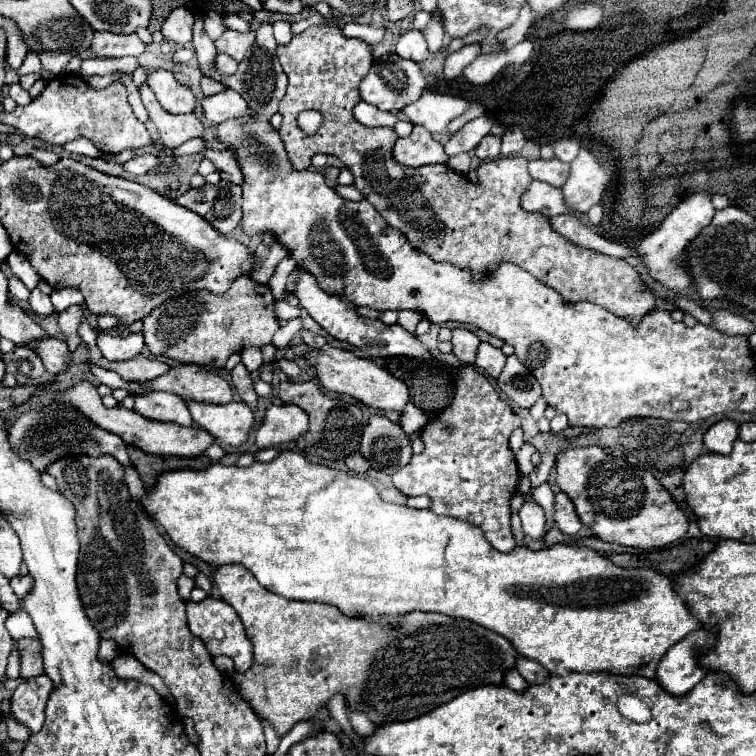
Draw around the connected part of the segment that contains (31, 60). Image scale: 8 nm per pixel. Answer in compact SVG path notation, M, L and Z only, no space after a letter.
M27 51L25 61L23 61L21 69L19 69L19 75L27 75L31 73L37 73L45 82L49 82L52 79L51 75L44 75L44 69L42 68L41 63L39 63L39 55L37 55L37 51Z

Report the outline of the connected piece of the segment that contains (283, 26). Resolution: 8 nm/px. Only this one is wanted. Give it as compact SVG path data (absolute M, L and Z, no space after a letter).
M276 21L273 23L273 34L277 44L287 44L293 37L291 24L288 21Z

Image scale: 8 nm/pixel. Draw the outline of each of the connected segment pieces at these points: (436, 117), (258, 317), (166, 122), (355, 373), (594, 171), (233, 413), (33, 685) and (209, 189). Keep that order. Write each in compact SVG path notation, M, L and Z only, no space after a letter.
M423 91L421 97L401 109L401 113L413 123L423 125L431 133L445 133L451 119L461 117L471 107L469 101L433 91Z
M241 277L221 295L211 291L193 291L177 299L165 301L143 319L143 337L149 351L157 357L167 357L185 365L201 365L223 369L233 353L247 347L269 345L279 321L275 317L275 297L267 285L259 285Z
M141 85L139 93L141 93L141 99L145 103L145 109L149 111L149 119L159 129L159 135L161 135L161 141L163 141L165 147L175 149L175 147L183 145L185 141L203 135L205 125L203 125L203 121L195 113L189 113L189 115L169 115L159 105L159 101L155 99L155 95L153 95L149 85Z
M325 345L319 351L307 351L305 357L317 369L317 379L321 381L321 385L331 393L351 395L351 397L359 399L363 405L375 407L381 411L403 411L405 405L409 403L407 385L401 379L393 377L389 371L375 365L371 359L363 359L363 357L353 355L351 351L345 351L339 347L329 347L329 345Z
M581 147L577 159L571 163L569 179L563 185L565 205L569 209L579 209L581 213L587 213L589 207L601 201L607 183L609 175L605 171L605 165L591 149Z
M187 401L193 421L213 435L217 443L239 447L247 441L255 419L251 409L245 403L227 403L227 405L207 405Z
M41 675L37 679L31 681L23 681L13 697L11 697L11 713L13 717L27 725L31 729L31 733L41 731L43 721L45 721L45 705L47 705L47 697L53 689L53 683L47 675Z
M221 181L217 185L203 185L199 189L189 189L187 193L179 195L175 199L177 205L201 215L203 219L207 219L213 227L217 227L217 231L221 231L223 235L231 233L239 223L241 223L241 185L229 183L229 181Z

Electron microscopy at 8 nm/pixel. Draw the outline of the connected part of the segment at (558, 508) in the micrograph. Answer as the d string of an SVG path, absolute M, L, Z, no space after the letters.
M557 493L555 495L555 523L557 527L565 533L565 535L575 535L581 529L581 519L577 517L575 505L571 503L571 499L565 497L565 493Z

